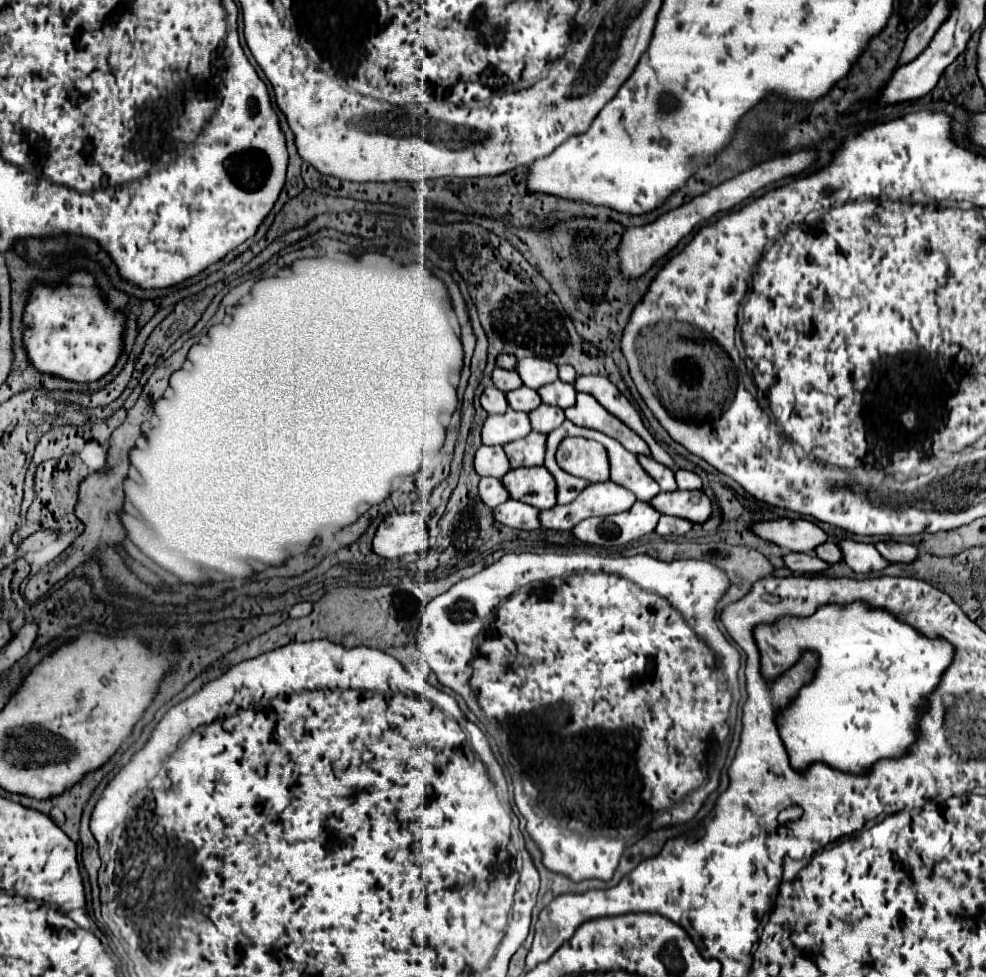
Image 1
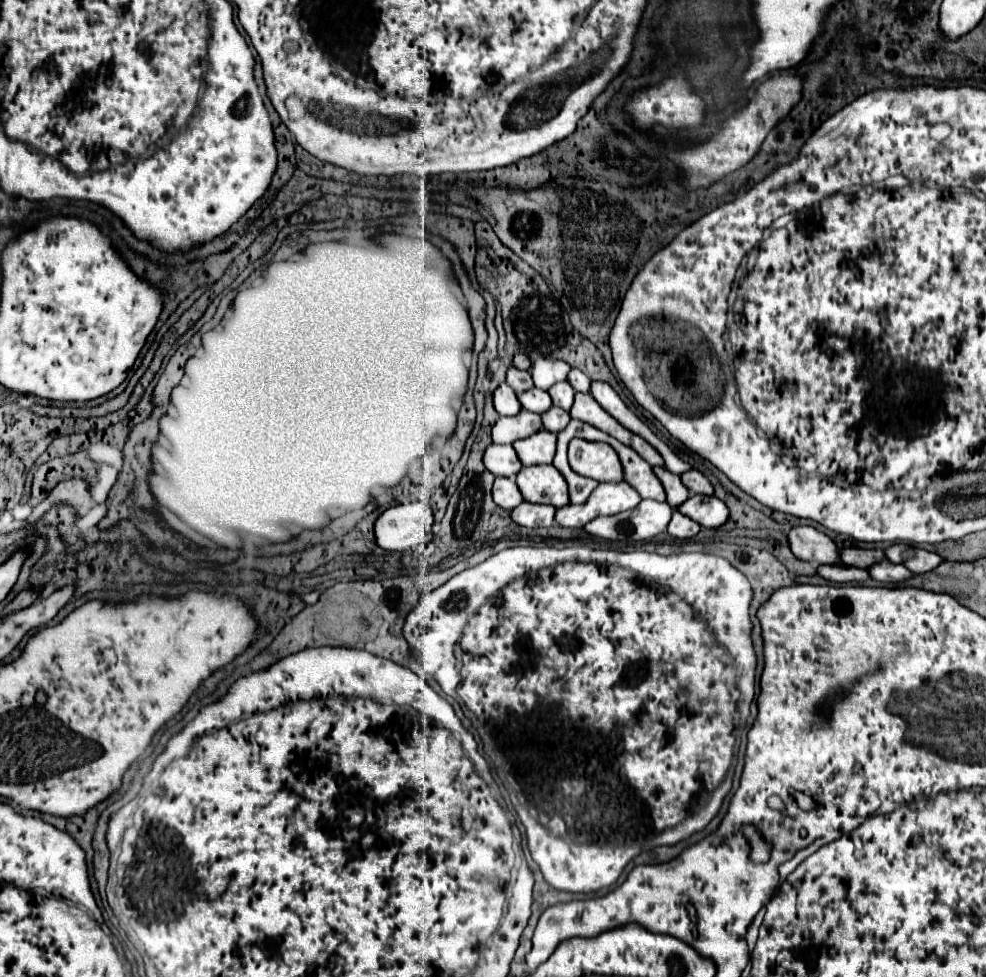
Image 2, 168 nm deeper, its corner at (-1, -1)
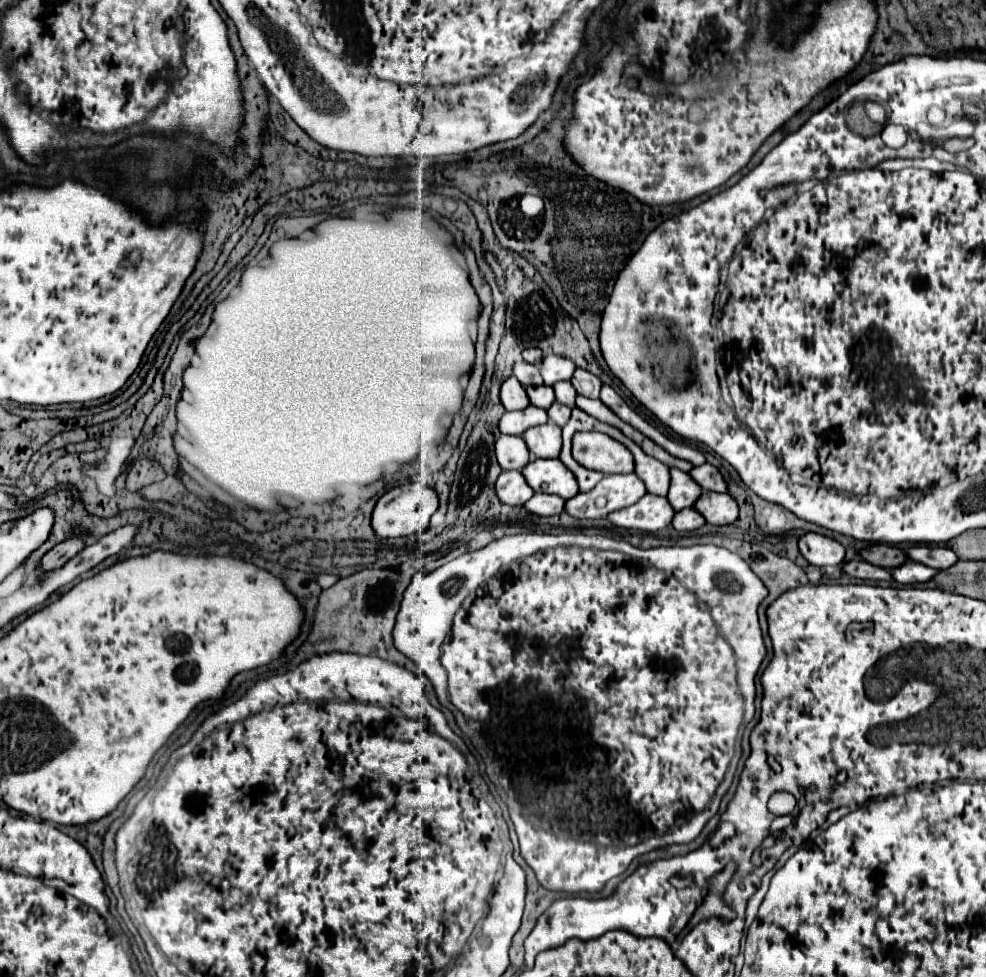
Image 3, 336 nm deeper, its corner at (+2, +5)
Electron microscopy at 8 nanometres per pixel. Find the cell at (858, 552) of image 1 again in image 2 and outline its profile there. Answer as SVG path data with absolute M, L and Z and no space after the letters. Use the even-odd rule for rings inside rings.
M884 559L884 563L874 563L868 569L870 577L876 581L884 581L884 583L900 583L908 577L912 577L912 571L908 571L904 565L894 565L888 559Z

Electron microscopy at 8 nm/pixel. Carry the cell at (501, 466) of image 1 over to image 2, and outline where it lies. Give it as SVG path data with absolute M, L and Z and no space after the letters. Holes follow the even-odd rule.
M488 445L484 453L484 467L498 477L514 477L522 463L512 445Z

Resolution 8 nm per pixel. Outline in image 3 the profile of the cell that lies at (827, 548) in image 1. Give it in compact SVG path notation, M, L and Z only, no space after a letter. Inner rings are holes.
M871 545L871 547L863 549L861 555L863 555L865 561L879 565L879 567L885 567L889 571L907 563L905 551L899 549L899 547L891 547L891 545Z

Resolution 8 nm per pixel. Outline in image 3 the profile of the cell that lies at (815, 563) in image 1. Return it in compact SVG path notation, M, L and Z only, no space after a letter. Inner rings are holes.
M849 561L843 565L845 573L857 579L869 579L869 581L893 581L889 569L881 569L877 565L871 565L867 561Z

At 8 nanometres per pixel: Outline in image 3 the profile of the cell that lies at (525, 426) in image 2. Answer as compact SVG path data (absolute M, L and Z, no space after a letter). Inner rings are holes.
M529 405L523 411L505 413L499 421L499 429L501 429L501 433L507 433L507 435L523 435L525 429L535 427L535 425L543 425L547 421L549 421L549 417L547 417L545 409Z

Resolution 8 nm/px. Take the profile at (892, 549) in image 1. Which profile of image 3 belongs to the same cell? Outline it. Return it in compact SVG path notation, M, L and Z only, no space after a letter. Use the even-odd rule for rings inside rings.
M917 545L907 549L907 557L913 561L919 561L927 567L933 569L947 569L959 561L959 557L949 549L949 547L939 547L939 545Z

